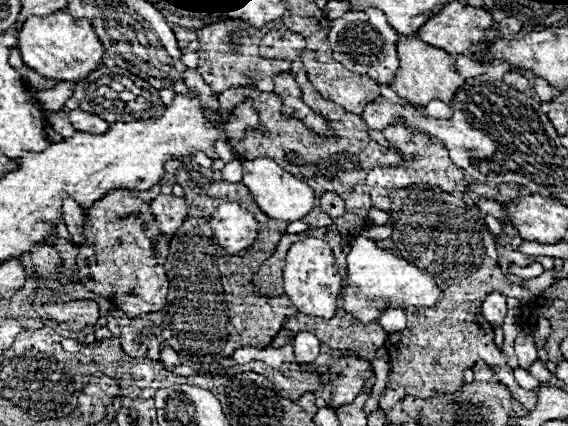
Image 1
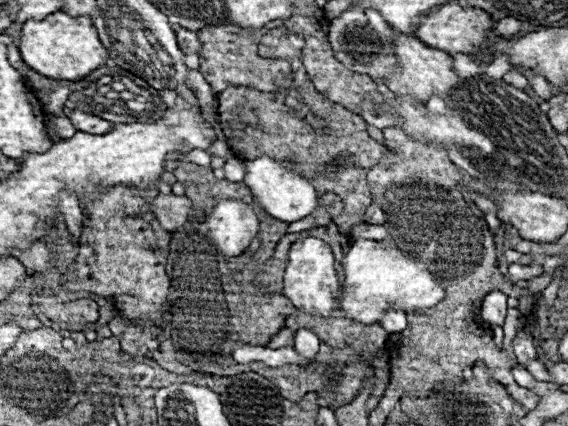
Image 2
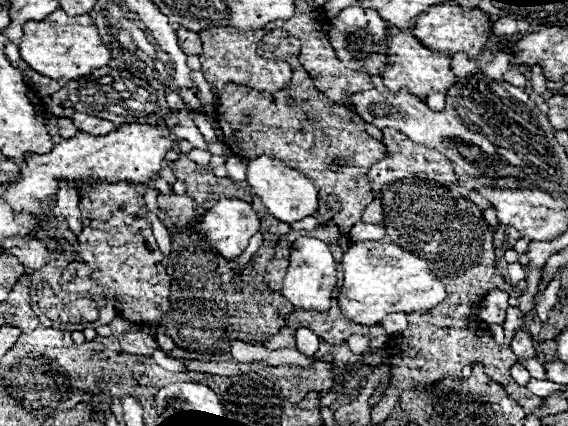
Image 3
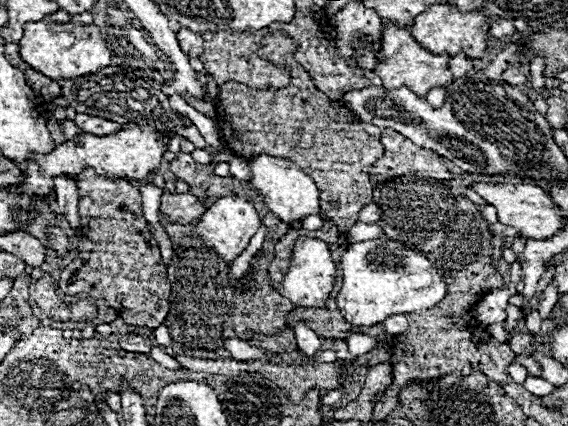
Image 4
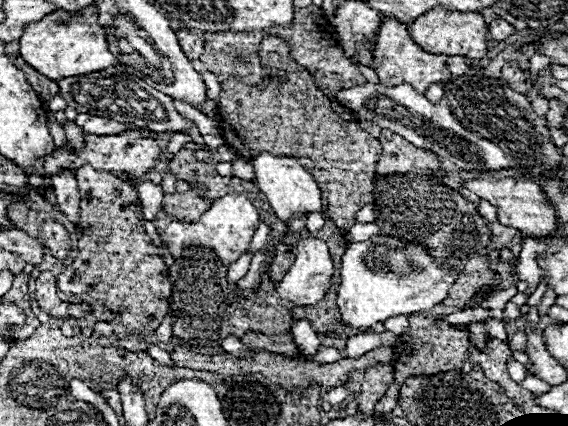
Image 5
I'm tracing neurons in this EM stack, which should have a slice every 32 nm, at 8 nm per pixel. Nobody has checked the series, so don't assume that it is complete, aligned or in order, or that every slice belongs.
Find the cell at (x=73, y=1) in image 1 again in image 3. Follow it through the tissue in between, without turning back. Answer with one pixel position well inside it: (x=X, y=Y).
(x=74, y=3)

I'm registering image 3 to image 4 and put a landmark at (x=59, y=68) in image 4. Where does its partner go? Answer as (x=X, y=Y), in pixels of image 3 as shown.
(x=59, y=68)

